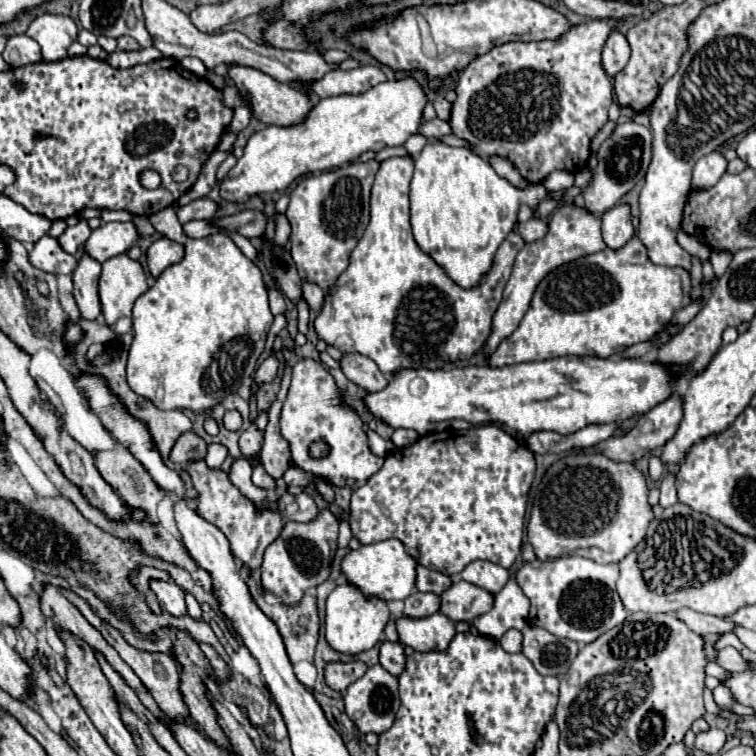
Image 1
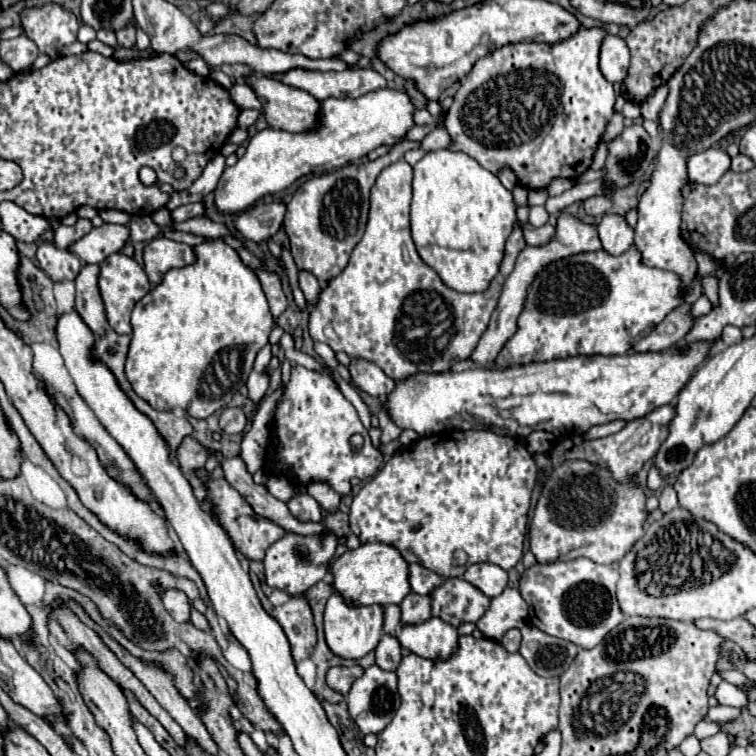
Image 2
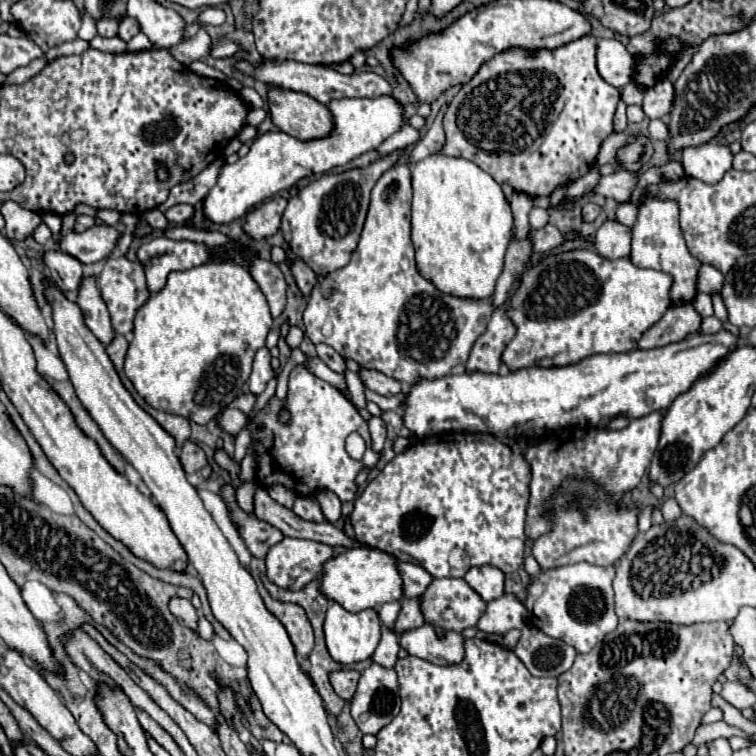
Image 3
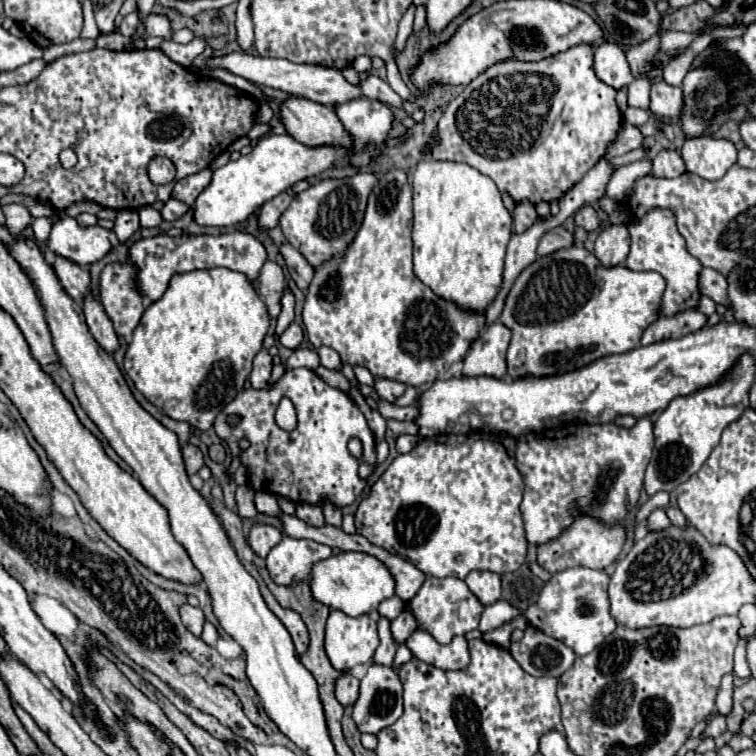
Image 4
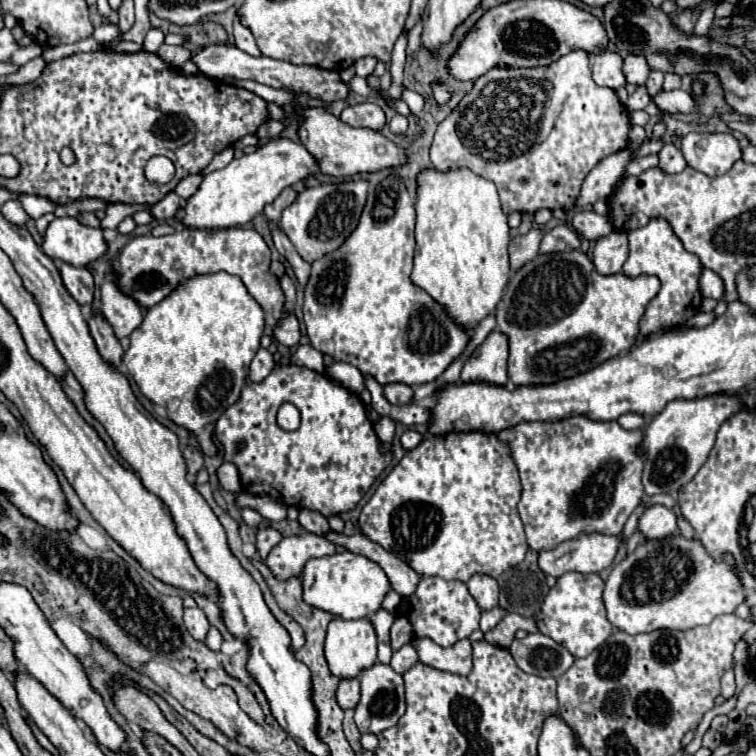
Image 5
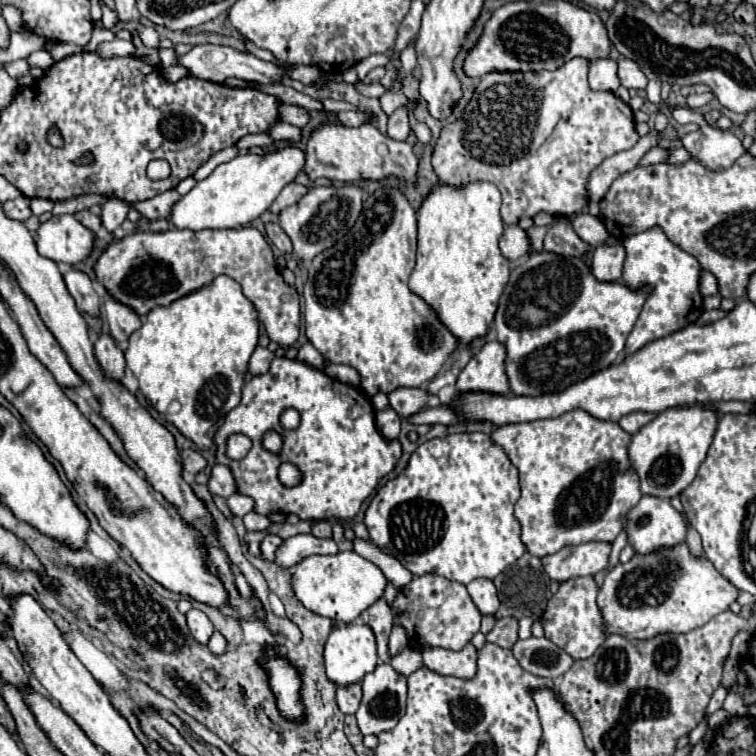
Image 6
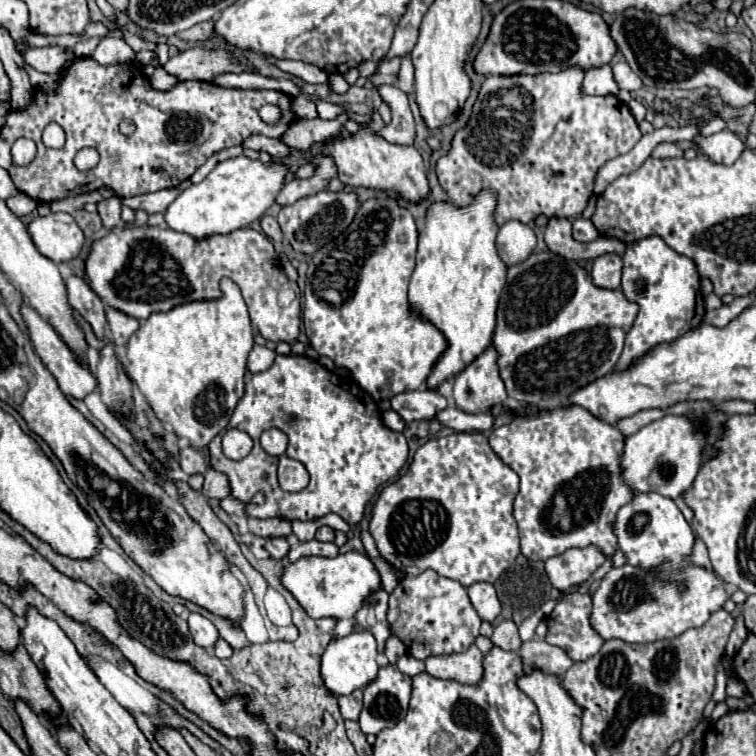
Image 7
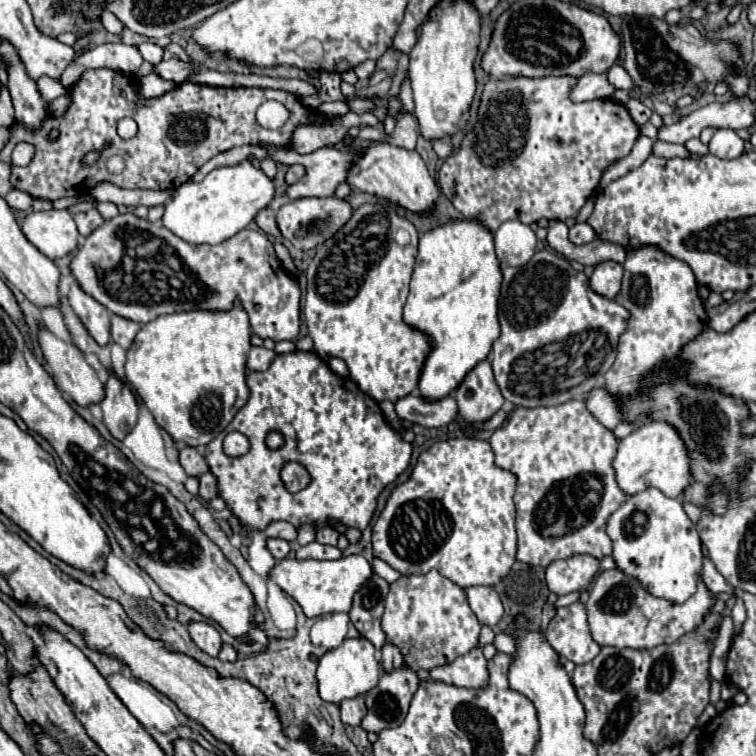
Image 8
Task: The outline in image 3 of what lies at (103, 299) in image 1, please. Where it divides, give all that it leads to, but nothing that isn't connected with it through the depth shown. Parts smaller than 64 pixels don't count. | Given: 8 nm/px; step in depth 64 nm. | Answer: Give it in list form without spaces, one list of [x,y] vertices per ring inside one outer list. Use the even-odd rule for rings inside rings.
[[[110,256],[110,258],[106,258],[104,268],[102,268],[100,276],[98,276],[98,286],[100,286],[100,292],[102,292],[102,300],[108,306],[114,332],[130,336],[132,328],[134,328],[132,320],[134,320],[136,310],[150,298],[142,264],[140,262],[130,262],[126,256],[118,256],[118,258]]]

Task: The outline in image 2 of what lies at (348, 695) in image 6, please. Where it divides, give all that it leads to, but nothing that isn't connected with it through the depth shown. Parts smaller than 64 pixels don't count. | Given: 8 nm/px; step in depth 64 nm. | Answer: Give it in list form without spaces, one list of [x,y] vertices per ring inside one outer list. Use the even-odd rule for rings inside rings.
[[[354,664],[354,666],[334,666],[334,668],[330,668],[326,672],[326,684],[332,690],[336,690],[336,692],[346,696],[350,686],[354,684],[356,678],[362,676],[362,672],[364,672],[364,668],[358,666],[358,664]]]

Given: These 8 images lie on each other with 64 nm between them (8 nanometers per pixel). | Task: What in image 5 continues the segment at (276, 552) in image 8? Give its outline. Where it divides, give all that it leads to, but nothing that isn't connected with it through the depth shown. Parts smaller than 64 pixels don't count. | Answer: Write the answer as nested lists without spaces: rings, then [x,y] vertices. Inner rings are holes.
[[[258,528],[256,532],[256,550],[262,560],[266,560],[268,552],[282,540],[282,534],[274,528]]]

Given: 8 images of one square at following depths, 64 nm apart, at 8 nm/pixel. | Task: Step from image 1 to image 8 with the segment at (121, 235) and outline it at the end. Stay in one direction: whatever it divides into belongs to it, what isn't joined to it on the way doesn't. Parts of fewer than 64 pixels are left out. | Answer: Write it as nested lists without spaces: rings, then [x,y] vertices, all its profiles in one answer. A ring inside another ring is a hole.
[[[68,210],[32,212],[20,224],[24,236],[50,260],[64,258],[78,246],[78,228]]]

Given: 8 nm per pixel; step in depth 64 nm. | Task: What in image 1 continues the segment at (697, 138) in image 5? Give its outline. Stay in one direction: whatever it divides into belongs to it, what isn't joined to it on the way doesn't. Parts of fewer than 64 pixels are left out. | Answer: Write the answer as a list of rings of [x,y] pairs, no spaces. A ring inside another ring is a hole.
[[[712,152],[708,156],[702,156],[694,166],[692,188],[694,190],[712,188],[720,180],[720,176],[726,172],[726,164],[728,162],[720,152]]]

